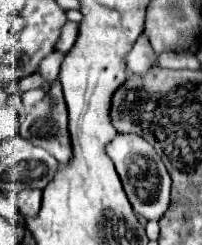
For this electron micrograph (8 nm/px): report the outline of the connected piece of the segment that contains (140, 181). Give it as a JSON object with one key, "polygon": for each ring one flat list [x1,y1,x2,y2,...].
{"polygon":[[117,134,115,140,111,140,107,144,105,152,117,168,117,174,123,182,125,194,127,194,133,210,147,220,159,220,165,214,165,210,169,208,171,178,169,178,169,172,163,164,163,160,155,152,155,148,137,134]]}

